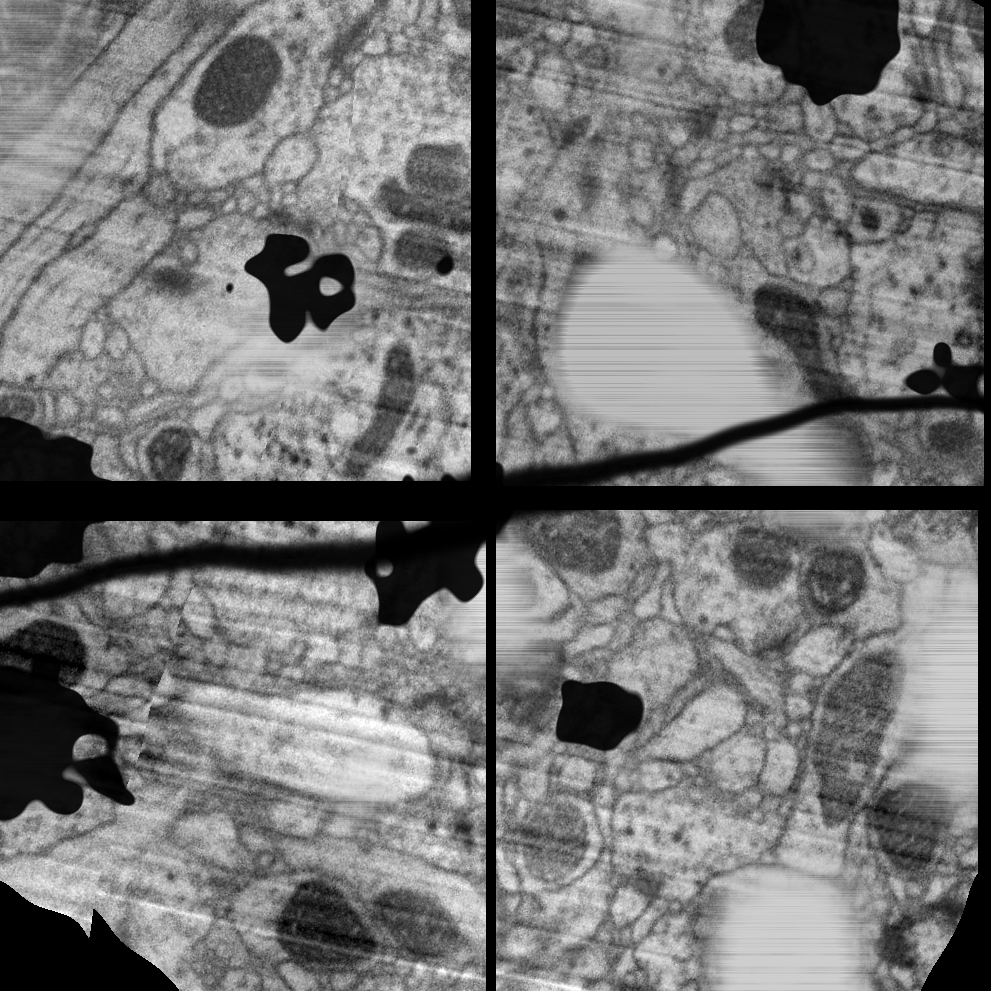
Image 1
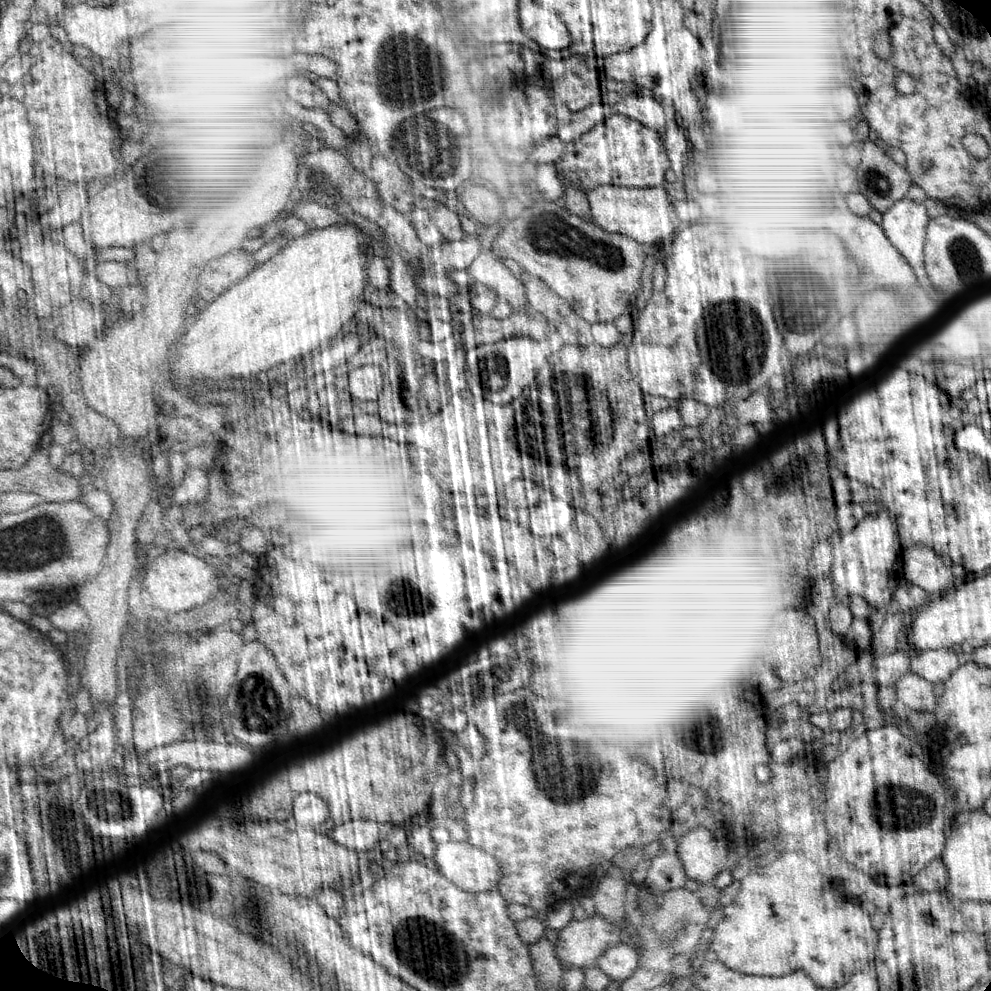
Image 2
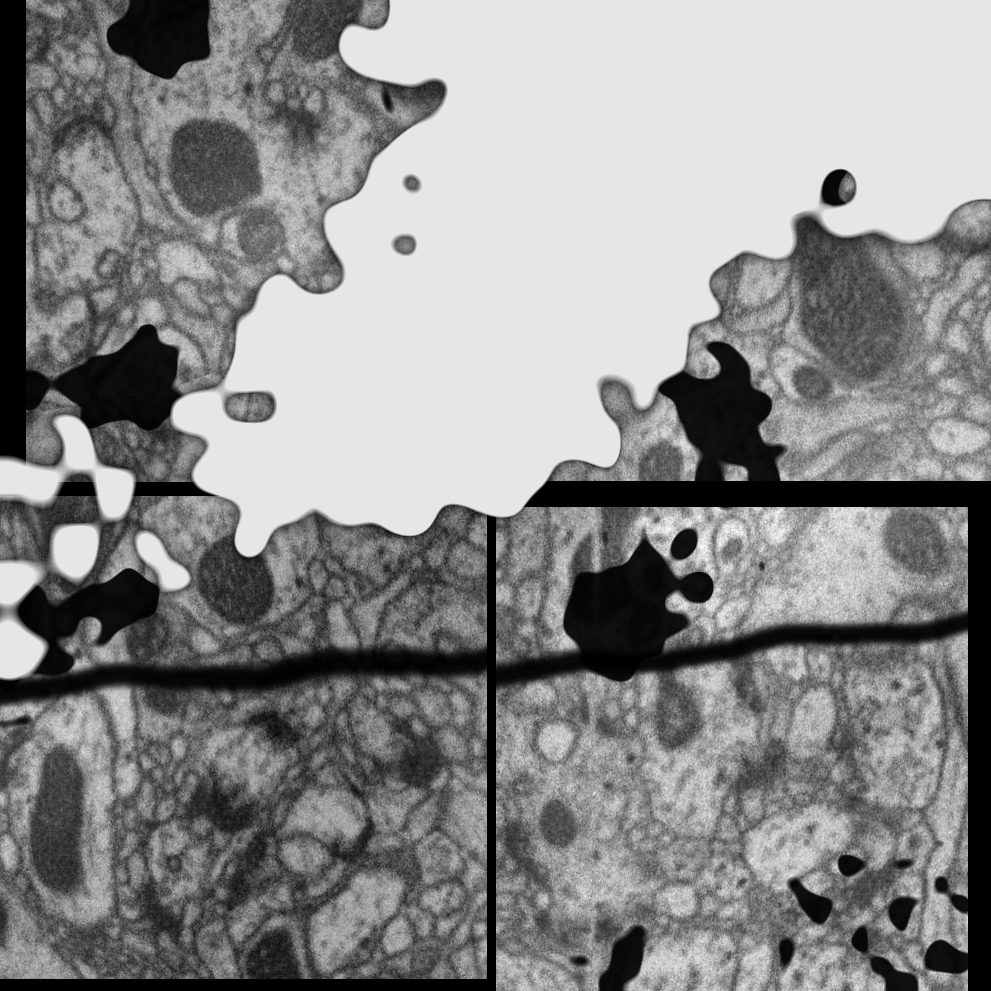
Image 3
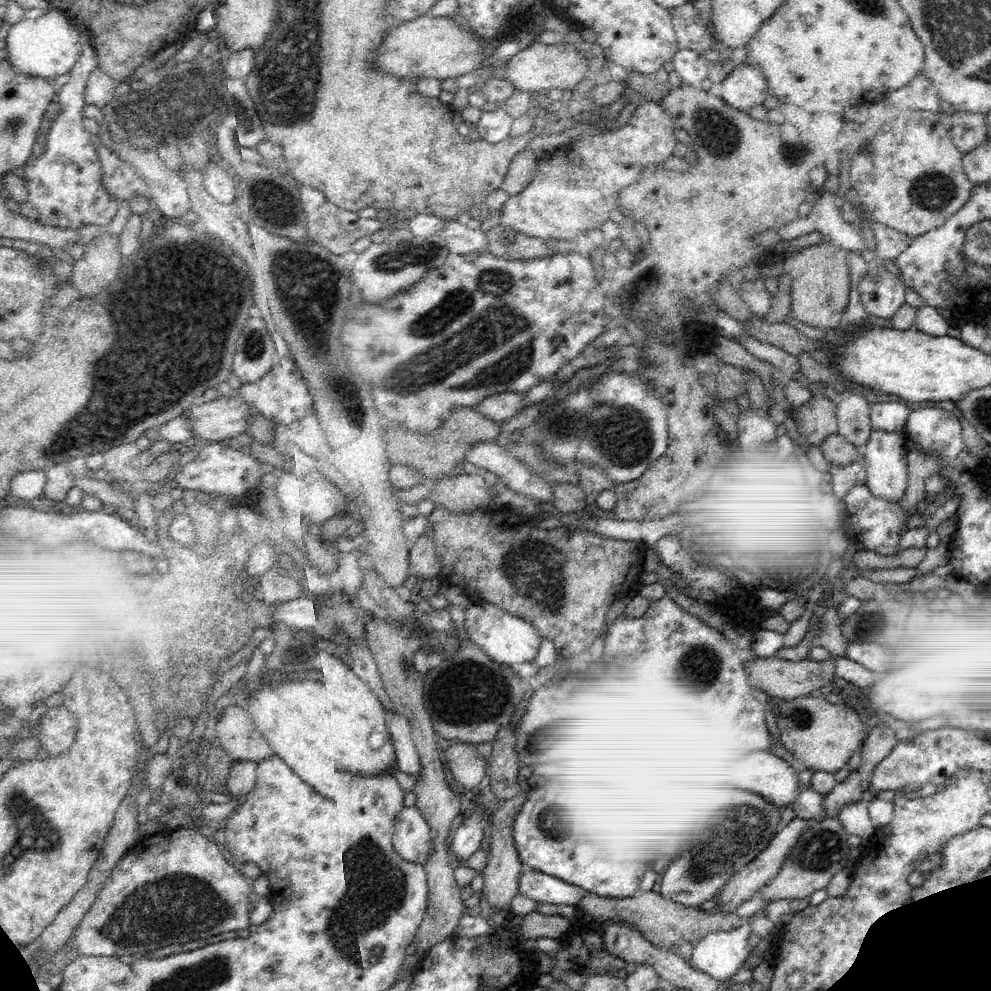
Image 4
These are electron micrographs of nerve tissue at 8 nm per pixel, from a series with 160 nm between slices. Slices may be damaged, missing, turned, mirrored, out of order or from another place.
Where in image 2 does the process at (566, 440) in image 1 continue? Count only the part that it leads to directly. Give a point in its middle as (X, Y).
(584, 541)

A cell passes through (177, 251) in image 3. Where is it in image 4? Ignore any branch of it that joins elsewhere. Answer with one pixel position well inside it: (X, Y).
(467, 840)

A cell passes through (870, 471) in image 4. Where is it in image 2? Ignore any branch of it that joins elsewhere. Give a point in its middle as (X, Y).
(867, 563)

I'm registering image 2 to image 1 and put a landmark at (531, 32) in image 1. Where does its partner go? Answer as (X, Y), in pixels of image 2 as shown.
(696, 885)

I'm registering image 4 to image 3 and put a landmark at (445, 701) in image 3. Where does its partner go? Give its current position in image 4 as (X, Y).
(737, 395)

